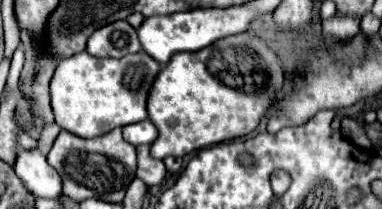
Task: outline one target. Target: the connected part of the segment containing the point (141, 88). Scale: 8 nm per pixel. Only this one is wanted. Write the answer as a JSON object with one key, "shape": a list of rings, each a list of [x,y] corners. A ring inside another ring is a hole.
{"shape":[[[86,51],[68,57],[68,61],[62,61],[56,67],[50,81],[56,123],[80,137],[96,137],[112,131],[114,127],[148,119],[146,101],[160,69],[162,65],[144,51],[122,59],[94,57]]]}

